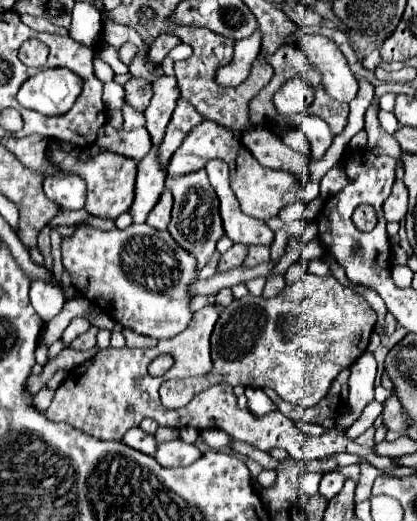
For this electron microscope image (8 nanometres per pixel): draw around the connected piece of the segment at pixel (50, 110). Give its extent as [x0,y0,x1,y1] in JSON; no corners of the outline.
[17,68,83,116]

